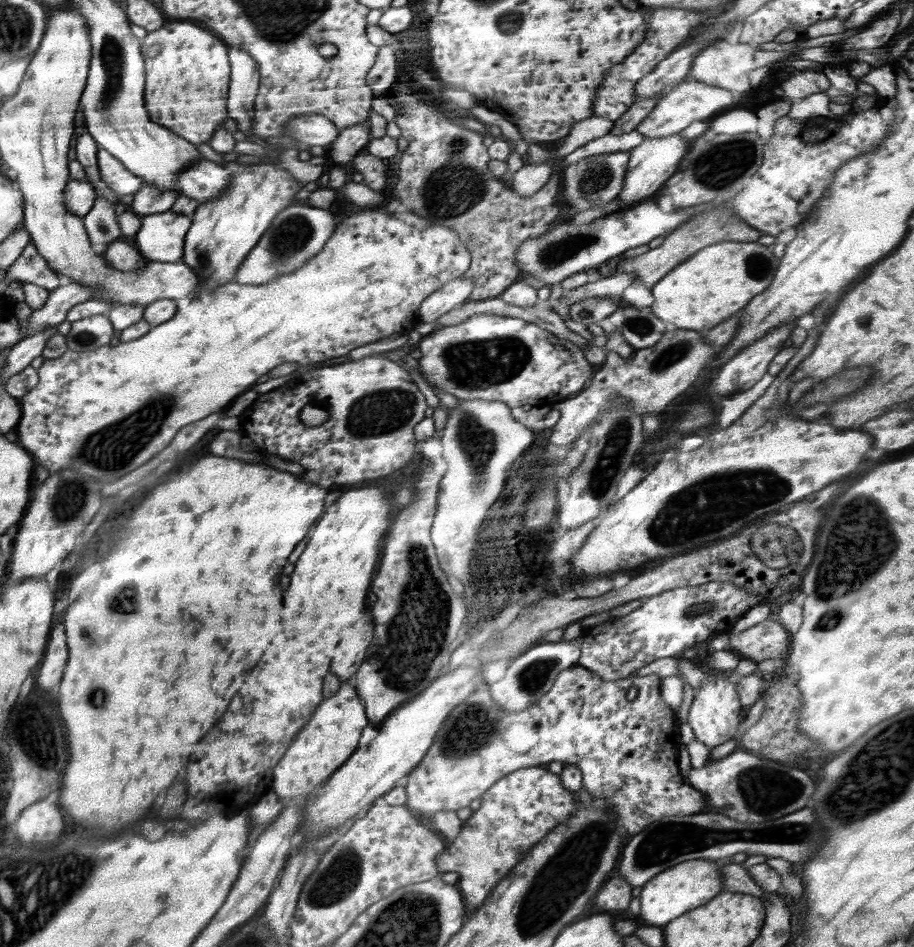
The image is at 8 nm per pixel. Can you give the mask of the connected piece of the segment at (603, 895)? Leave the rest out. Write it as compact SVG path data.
M614 870L608 879L608 882L601 886L596 897L596 906L602 910L616 909L626 910L632 900L632 887L622 880L620 871Z

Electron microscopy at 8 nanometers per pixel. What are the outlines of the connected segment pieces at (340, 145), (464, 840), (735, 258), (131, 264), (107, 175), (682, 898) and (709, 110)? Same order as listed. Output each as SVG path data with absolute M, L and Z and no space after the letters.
M369 121L345 128L339 132L339 137L328 146L326 159L345 167L351 164L358 153L368 147L371 139Z
M547 766L510 772L481 796L480 807L462 823L458 836L436 859L439 873L457 872L460 875L456 886L469 912L482 907L494 886L527 858L532 847L575 814L574 797L563 787L559 775L549 771Z
M728 240L712 244L696 252L688 262L676 266L652 288L654 296L652 312L656 318L672 322L676 328L688 328L688 330L714 328L716 324L734 316L757 294L764 292L770 286L778 265L779 258L772 253L772 247L760 245L757 241Z
M120 238L107 245L107 249L102 254L110 266L126 271L137 273L150 262L137 249Z
M99 148L97 152L97 163L100 173L100 182L112 191L119 194L134 194L145 186L141 176L136 176L118 160L113 153Z
M694 859L676 863L672 868L668 868L657 874L646 886L642 886L642 902L640 906L641 922L650 922L648 925L660 926L668 924L670 920L682 916L684 912L698 908L712 900L717 894L723 892L720 868L715 861L710 859Z
M686 77L678 85L675 85L669 92L656 103L656 106L646 115L646 118L638 124L636 131L648 138L662 138L671 134L678 134L688 128L696 120L704 120L720 112L722 108L732 104L732 94L725 88L710 86Z

